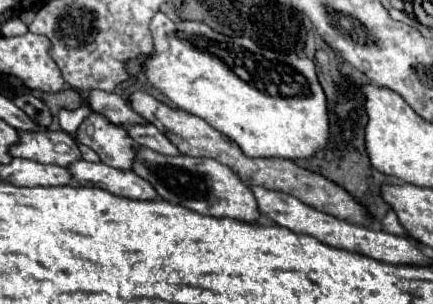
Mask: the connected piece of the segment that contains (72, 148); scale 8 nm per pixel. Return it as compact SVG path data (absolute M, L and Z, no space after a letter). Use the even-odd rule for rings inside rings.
M19 131L21 141L9 149L13 157L33 159L37 163L55 163L61 167L69 167L71 163L81 159L81 151L71 135L65 131Z

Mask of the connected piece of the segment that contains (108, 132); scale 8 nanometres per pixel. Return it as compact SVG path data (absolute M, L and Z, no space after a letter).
M97 111L91 113L75 133L77 143L91 147L105 165L115 169L133 169L137 147L127 129L111 123Z

